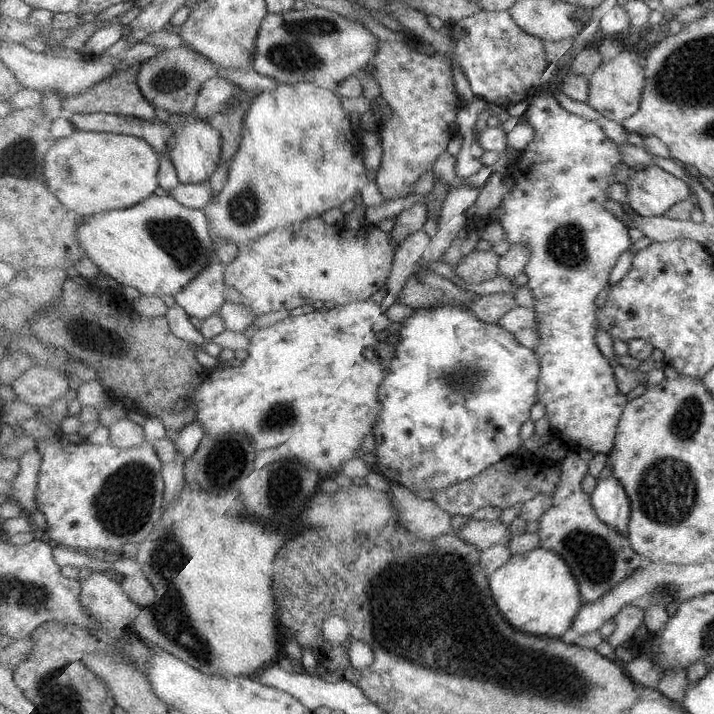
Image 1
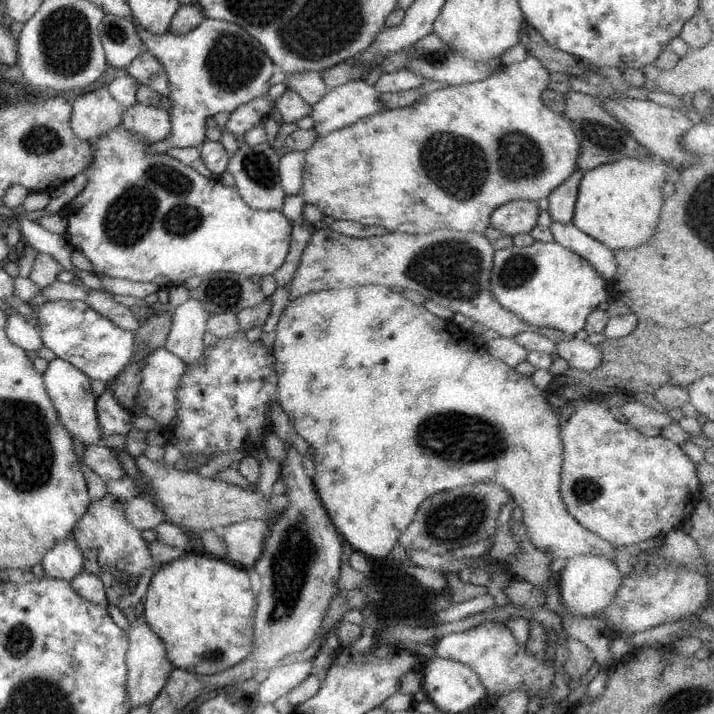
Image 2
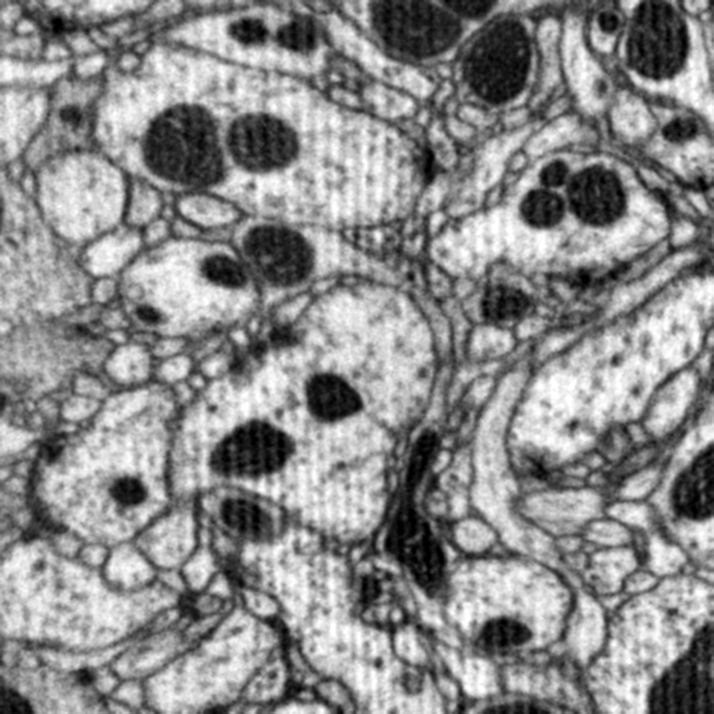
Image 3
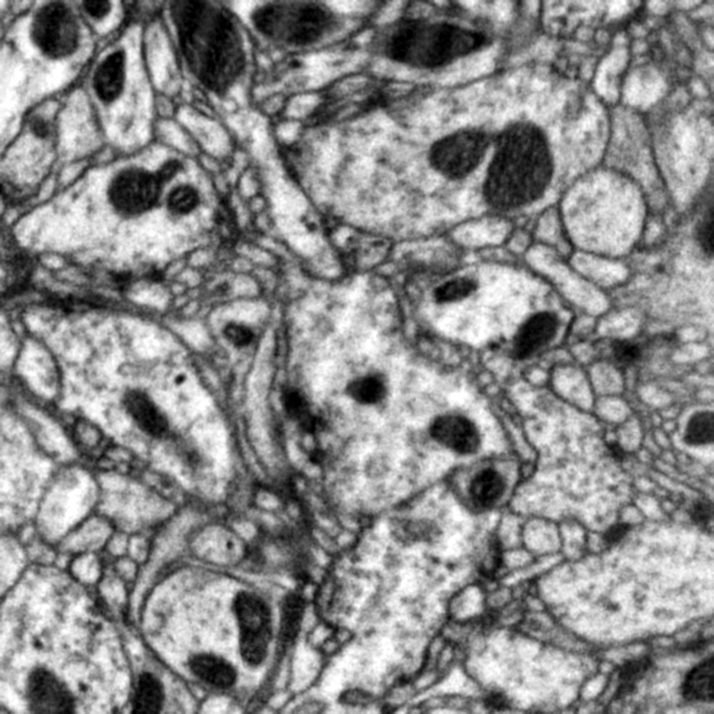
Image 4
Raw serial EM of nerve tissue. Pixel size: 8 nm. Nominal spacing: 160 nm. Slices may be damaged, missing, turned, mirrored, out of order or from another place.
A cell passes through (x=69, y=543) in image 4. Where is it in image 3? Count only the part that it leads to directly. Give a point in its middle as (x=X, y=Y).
(x=609, y=533)

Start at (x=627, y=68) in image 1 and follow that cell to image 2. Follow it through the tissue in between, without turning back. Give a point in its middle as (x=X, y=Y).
(x=93, y=114)

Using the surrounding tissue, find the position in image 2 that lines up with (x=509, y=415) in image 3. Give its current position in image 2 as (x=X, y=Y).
(x=199, y=394)

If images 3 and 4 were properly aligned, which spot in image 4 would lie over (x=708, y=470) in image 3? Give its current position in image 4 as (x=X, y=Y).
(x=21, y=447)

